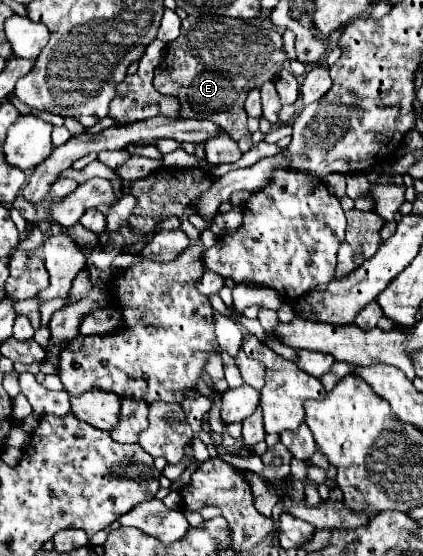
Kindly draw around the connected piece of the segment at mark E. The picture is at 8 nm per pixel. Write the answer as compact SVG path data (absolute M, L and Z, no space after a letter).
M186 17L182 21L182 33L176 41L168 43L166 47L166 59L156 69L154 75L154 87L164 95L174 95L182 103L182 117L196 117L196 119L208 119L222 127L234 141L248 135L246 127L246 113L244 113L244 95L260 87L266 79L272 79L288 59L284 51L282 35L274 29L262 29L256 27L244 19L228 19L228 17L214 17L214 19L198 19L198 17Z

